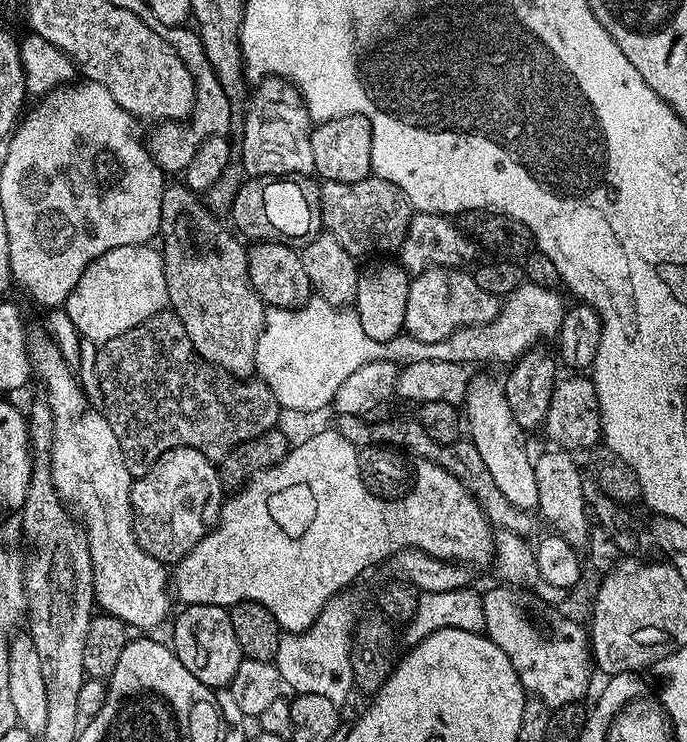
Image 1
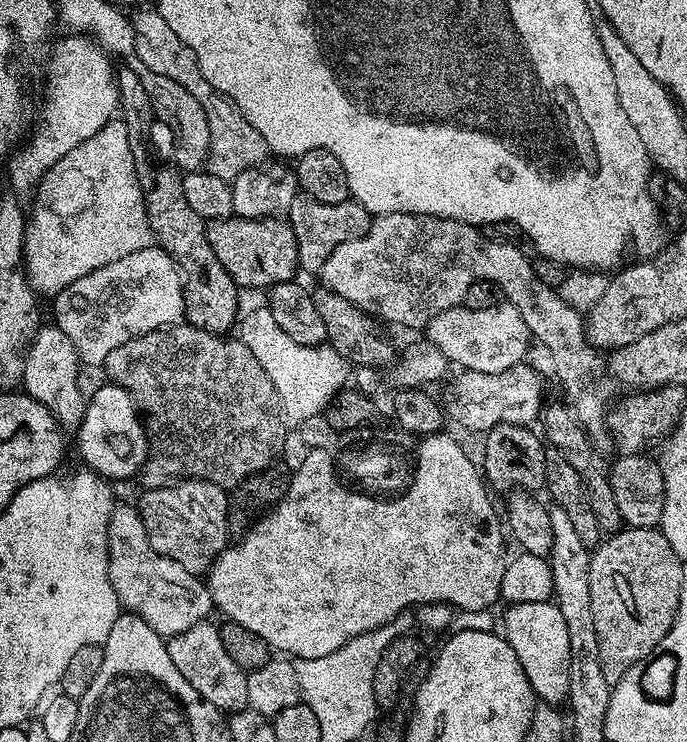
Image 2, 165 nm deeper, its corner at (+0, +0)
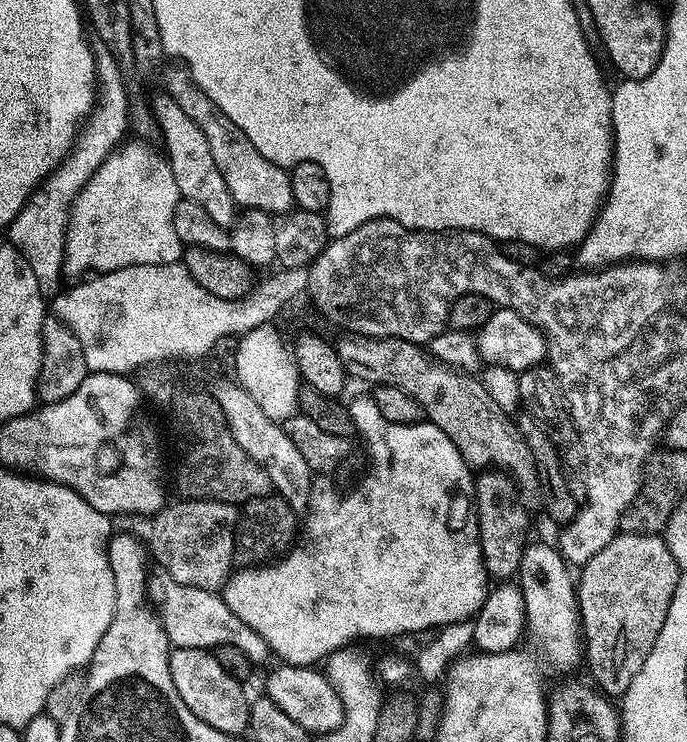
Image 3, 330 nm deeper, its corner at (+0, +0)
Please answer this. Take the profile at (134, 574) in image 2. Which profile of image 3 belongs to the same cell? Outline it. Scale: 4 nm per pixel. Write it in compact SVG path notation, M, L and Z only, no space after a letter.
M169 583L167 587L168 597L158 604L158 615L172 648L215 650L218 646L233 644L253 665L269 659L268 643L258 634L254 634L254 630L250 630L250 626L246 626L246 622L242 622L242 618L238 618L238 614L234 614L230 606L226 606L223 595L197 588L183 588L174 583Z

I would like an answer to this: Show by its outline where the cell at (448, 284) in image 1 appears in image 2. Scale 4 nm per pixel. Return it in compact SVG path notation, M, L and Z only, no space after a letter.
M501 302L486 310L470 310L457 306L450 310L442 310L426 325L426 338L457 369L484 374L502 374L502 370L510 370L516 364L525 363L530 345L530 333L526 322L522 322L522 314L512 304Z

